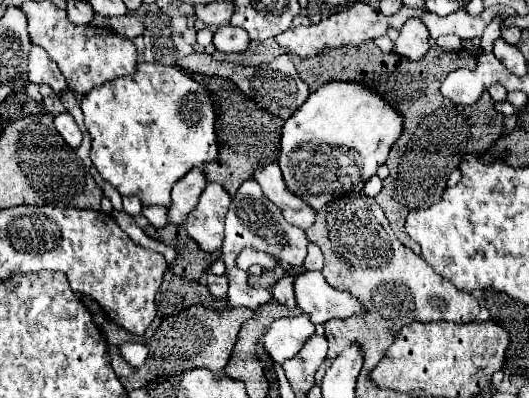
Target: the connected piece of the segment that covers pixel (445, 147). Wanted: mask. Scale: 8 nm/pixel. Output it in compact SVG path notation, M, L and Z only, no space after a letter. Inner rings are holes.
M431 39L427 55L419 61L409 61L397 53L375 53L375 43L367 41L363 45L325 51L323 55L305 61L295 57L295 67L299 77L309 85L309 91L315 91L331 81L363 83L365 87L377 91L387 103L391 103L391 107L395 107L395 111L403 115L403 133L395 141L385 163L389 167L389 177L383 179L383 191L375 197L375 201L385 211L385 217L401 243L419 253L419 245L405 231L409 211L431 207L441 199L445 181L451 171L459 167L461 159L469 151L467 147L477 147L477 153L485 153L491 143L503 135L503 115L493 109L493 101L487 91L471 107L455 105L439 91L441 81L451 71L471 67L471 57L463 51L443 51Z

